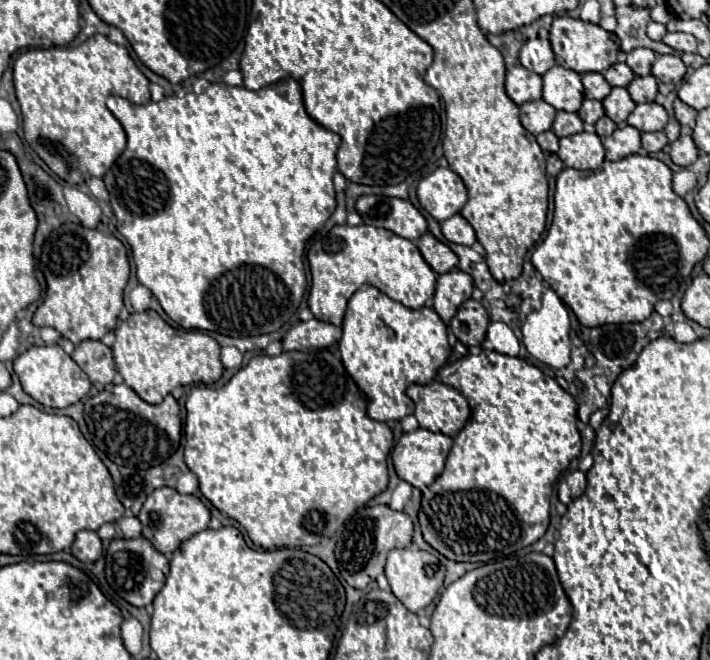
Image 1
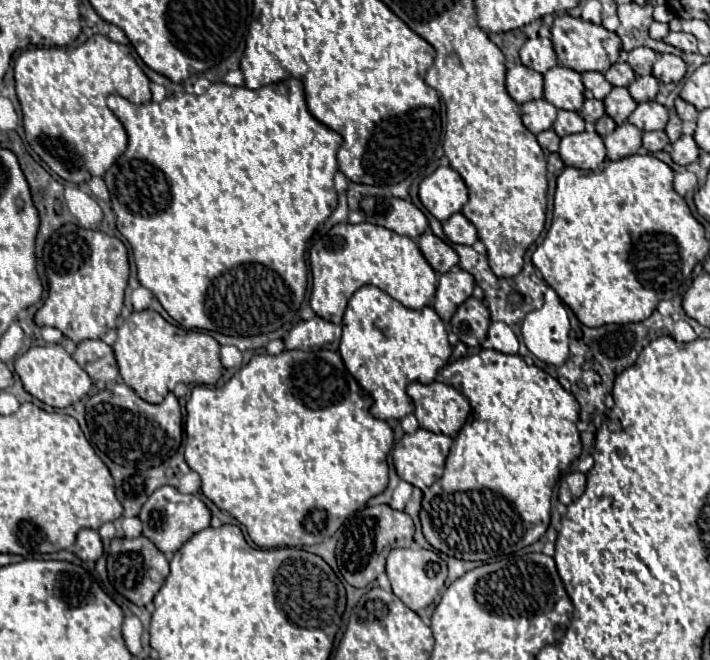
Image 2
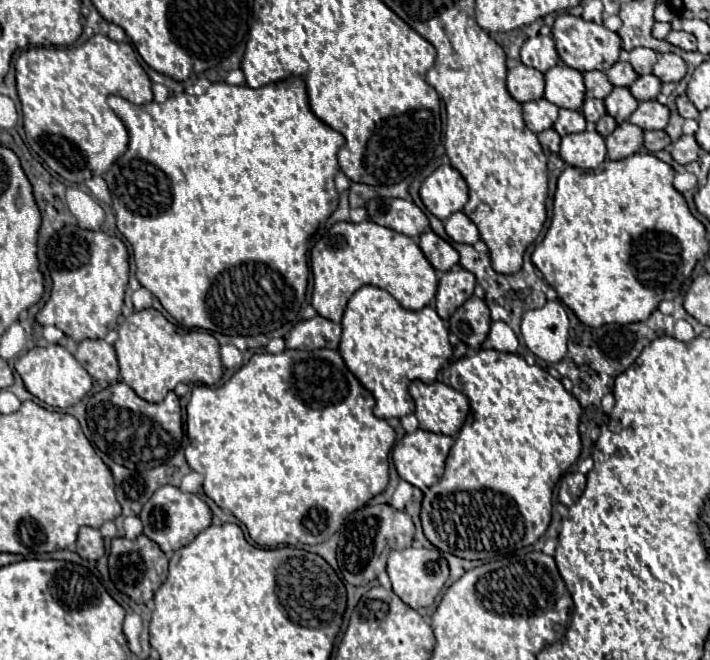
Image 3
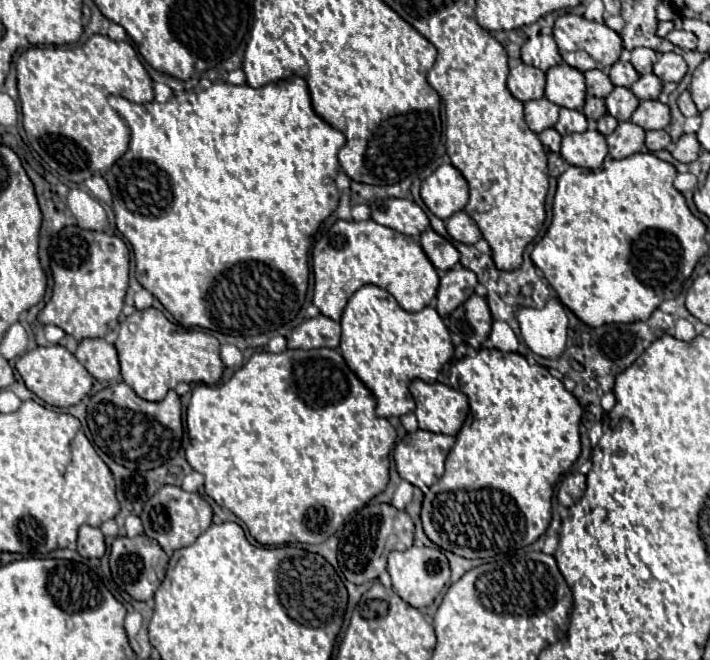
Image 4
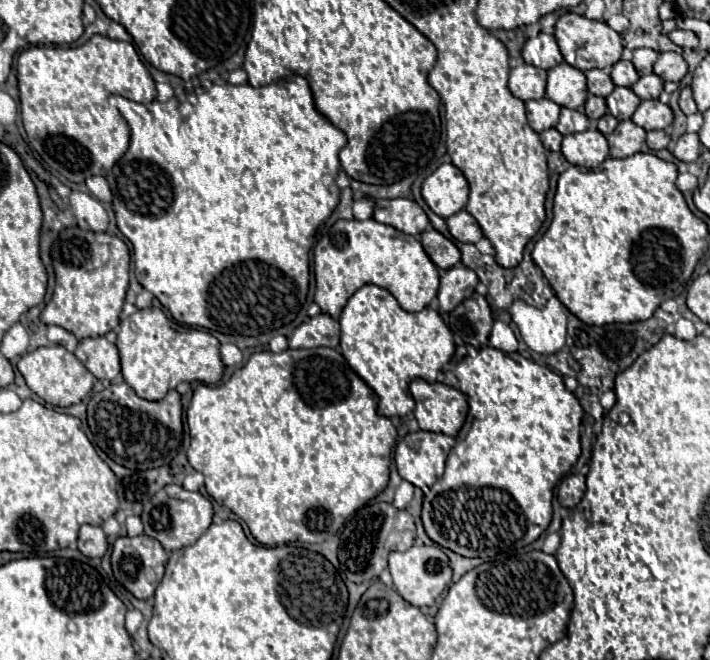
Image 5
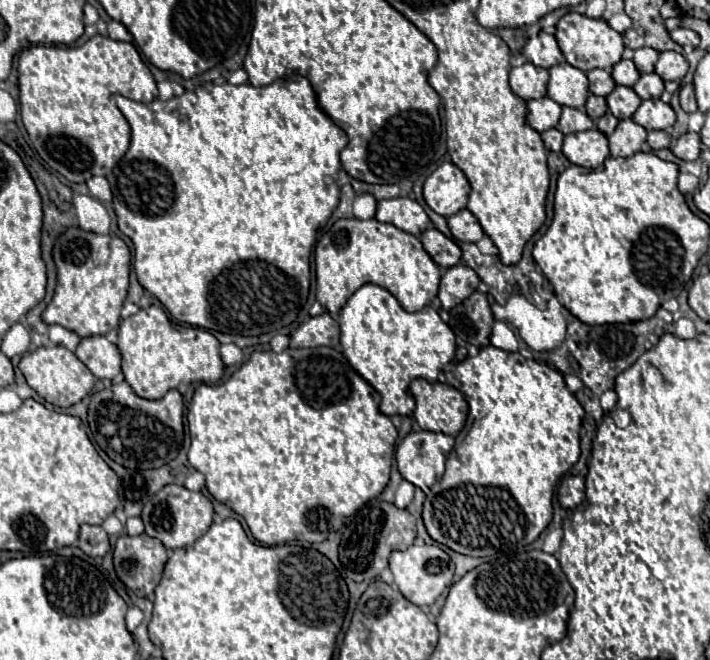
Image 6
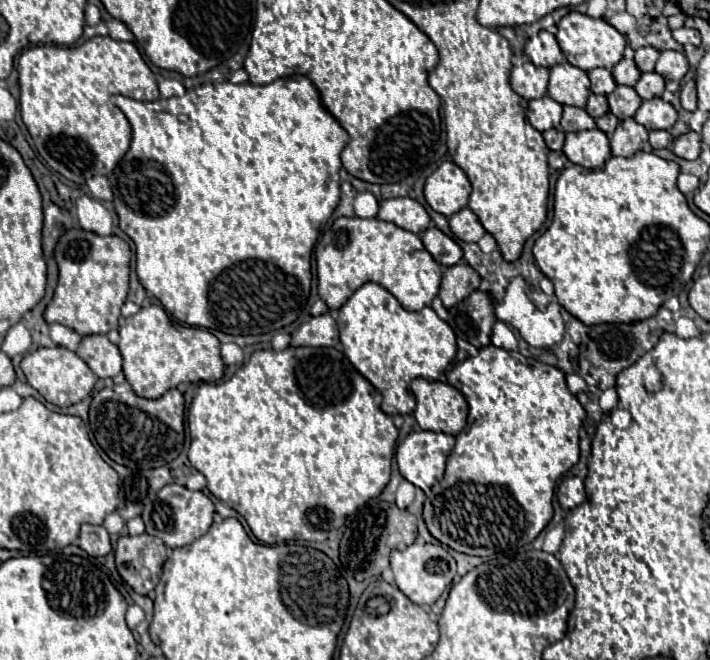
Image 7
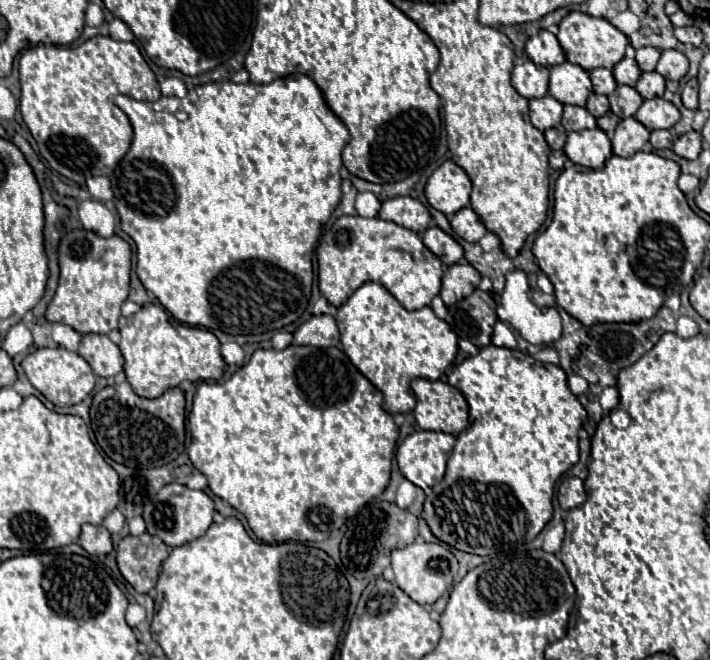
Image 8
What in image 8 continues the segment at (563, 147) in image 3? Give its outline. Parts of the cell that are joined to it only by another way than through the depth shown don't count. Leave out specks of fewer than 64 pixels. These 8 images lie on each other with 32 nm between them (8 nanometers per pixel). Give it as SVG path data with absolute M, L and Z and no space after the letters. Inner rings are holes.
M580 130L570 132L568 142L564 146L566 156L580 166L586 168L602 168L604 162L612 156L612 144L604 130Z

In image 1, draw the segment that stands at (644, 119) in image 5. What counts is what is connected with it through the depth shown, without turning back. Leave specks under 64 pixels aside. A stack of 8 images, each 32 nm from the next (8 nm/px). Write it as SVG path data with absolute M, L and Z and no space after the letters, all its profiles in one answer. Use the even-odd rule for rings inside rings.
M646 102L646 104L638 104L634 108L634 112L628 116L628 124L638 128L640 132L656 132L656 130L664 130L668 122L668 114L664 110L664 106L656 104L656 102Z

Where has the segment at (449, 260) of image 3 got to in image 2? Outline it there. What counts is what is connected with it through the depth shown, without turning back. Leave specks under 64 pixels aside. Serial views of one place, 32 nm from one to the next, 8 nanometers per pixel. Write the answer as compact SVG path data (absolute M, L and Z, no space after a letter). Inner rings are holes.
M426 230L420 236L418 246L420 246L424 258L428 260L428 264L440 274L452 270L458 264L458 254L452 250L452 246L446 244L444 240L440 240L438 236L434 236L430 230Z

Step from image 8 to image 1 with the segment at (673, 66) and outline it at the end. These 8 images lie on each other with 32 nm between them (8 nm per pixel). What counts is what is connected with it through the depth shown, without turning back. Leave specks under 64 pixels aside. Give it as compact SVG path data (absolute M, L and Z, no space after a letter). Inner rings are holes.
M658 56L654 66L652 66L652 74L660 80L660 82L672 82L672 84L680 84L680 80L686 74L686 66L682 62L680 56Z

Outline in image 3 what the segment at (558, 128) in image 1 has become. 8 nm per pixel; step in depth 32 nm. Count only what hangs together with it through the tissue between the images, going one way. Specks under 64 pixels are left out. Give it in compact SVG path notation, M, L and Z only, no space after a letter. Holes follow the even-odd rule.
M562 108L562 110L560 110L560 116L558 116L556 124L554 124L554 130L556 130L560 136L572 134L572 132L584 132L584 130L586 130L586 120L582 118L580 112Z

